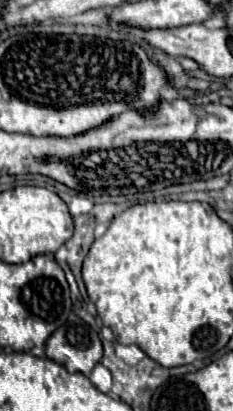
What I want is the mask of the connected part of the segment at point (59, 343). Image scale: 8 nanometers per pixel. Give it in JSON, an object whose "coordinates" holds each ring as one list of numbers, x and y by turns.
{"coordinates":[[78,316,66,322,46,342,46,356,62,364,68,372,82,372,88,376,102,360,102,342,98,334]]}

